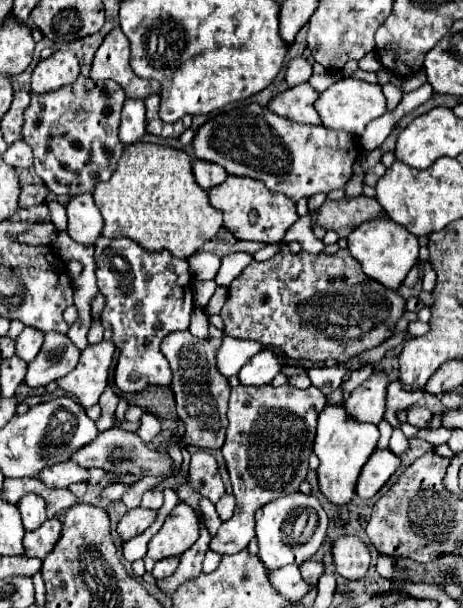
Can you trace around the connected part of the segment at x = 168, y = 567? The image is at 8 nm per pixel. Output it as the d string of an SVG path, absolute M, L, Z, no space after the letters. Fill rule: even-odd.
M171 556L171 560L159 560L159 562L155 562L155 568L151 570L151 574L157 580L161 580L161 578L171 576L177 566L179 566L179 556Z

